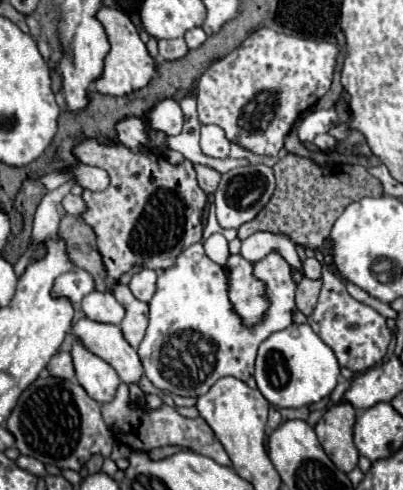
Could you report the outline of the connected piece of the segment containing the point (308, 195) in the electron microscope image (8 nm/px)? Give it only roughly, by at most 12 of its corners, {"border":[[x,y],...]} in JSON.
{"border":[[287,153],[277,189],[239,239],[283,233],[319,247],[345,205],[381,197],[363,165]]}

